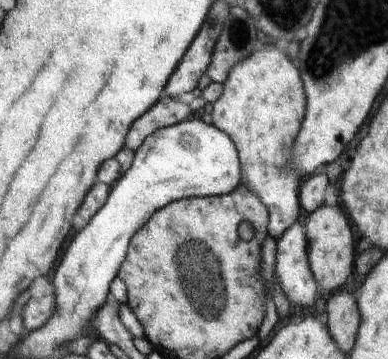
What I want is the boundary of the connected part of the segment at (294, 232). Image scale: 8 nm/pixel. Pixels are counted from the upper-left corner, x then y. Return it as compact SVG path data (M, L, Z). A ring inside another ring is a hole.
M294 222L286 230L284 236L280 237L276 243L275 252L275 276L279 287L285 296L288 296L294 304L298 306L312 306L316 300L316 280L312 276L309 257L309 242L306 242L304 223Z

